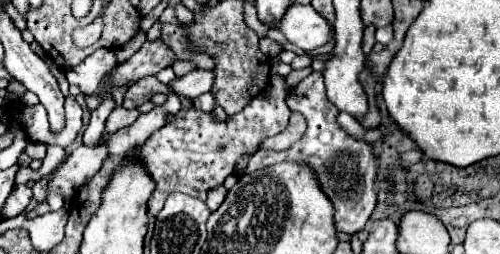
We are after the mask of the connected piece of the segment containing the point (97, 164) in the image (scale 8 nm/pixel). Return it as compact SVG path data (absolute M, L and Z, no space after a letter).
M101 144L99 148L77 148L67 160L53 172L53 178L49 182L49 194L47 202L51 210L59 210L63 204L63 198L71 198L77 194L77 188L101 168L103 160L107 158L107 148Z

